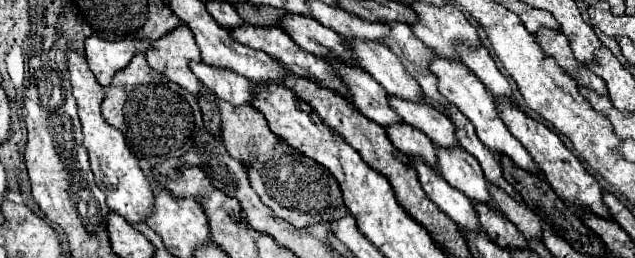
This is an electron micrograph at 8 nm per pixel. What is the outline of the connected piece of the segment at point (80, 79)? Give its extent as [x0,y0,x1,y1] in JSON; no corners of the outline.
[66,41,154,223]

